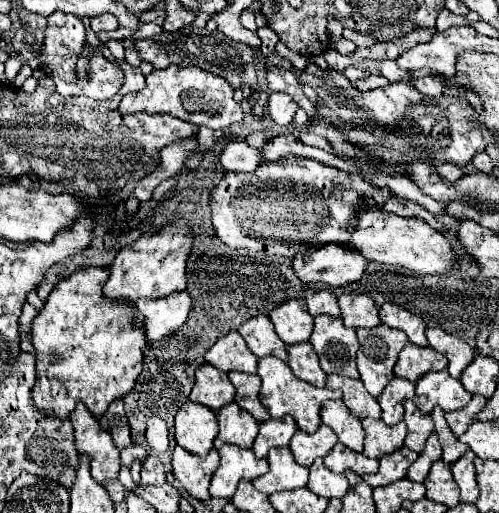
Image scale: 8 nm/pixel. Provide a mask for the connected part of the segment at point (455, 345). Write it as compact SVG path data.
M427 328L425 336L427 336L431 348L435 348L443 356L447 356L447 360L449 360L447 370L453 378L459 378L461 372L465 370L465 366L469 366L475 358L475 350L465 340L451 336L451 334L443 332L441 328L437 328L437 330Z

